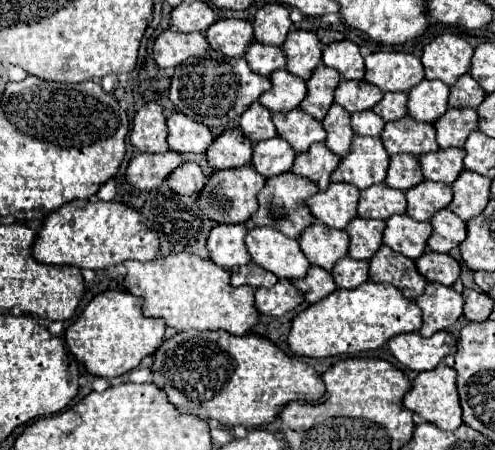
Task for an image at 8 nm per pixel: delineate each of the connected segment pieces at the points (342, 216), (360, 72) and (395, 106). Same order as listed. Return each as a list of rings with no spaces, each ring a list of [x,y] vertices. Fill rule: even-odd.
[[[332,183],[326,191],[318,191],[308,199],[312,215],[328,227],[346,229],[348,223],[358,217],[356,207],[360,189],[346,183]]]
[[[352,41],[330,43],[324,49],[324,65],[338,69],[344,79],[364,79],[366,73],[360,47]]]
[[[384,93],[384,99],[374,107],[374,111],[384,119],[384,121],[394,121],[398,117],[408,115],[408,93]]]

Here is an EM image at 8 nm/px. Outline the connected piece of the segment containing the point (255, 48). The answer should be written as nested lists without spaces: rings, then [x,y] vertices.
[[[254,41],[246,49],[244,57],[246,57],[250,69],[258,75],[270,75],[270,73],[286,67],[286,57],[284,57],[282,47],[268,47],[268,45]]]

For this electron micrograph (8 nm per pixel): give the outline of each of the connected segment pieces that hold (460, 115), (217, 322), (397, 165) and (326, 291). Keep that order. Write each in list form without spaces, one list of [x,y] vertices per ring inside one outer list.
[[[448,109],[444,117],[434,123],[438,131],[440,149],[464,147],[472,131],[478,131],[478,113],[474,109]]]
[[[172,253],[150,263],[126,261],[126,289],[144,299],[146,317],[162,317],[168,327],[176,331],[228,331],[232,335],[246,335],[260,323],[260,313],[254,307],[252,287],[232,287],[230,273],[210,259],[192,253]]]
[[[404,153],[404,155],[394,155],[390,159],[390,169],[388,169],[388,175],[384,181],[388,187],[406,191],[406,189],[420,185],[422,181],[424,181],[424,177],[420,173],[418,157]]]
[[[310,267],[308,275],[304,279],[296,279],[292,283],[304,293],[308,303],[316,303],[316,301],[328,297],[336,289],[332,273],[326,269],[320,269],[320,267]]]

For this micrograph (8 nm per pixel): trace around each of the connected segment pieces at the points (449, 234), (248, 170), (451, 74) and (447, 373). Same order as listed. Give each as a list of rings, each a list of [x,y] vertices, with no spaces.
[[[442,209],[432,217],[432,235],[428,239],[428,247],[438,253],[450,253],[450,249],[458,247],[466,239],[466,221],[462,221],[450,209]]]
[[[252,165],[216,171],[198,195],[200,213],[204,217],[212,217],[216,223],[246,223],[250,219],[250,215],[258,209],[256,195],[264,187],[264,183],[266,183],[266,179]]]
[[[440,35],[424,47],[422,63],[426,71],[426,79],[440,79],[448,87],[456,83],[456,79],[470,71],[474,47],[470,47],[464,39],[456,35]]]
[[[440,363],[436,369],[420,373],[414,379],[412,389],[406,393],[404,405],[412,413],[416,413],[416,415],[424,417],[426,421],[434,423],[438,429],[446,429],[446,431],[458,429],[462,425],[462,407],[460,407],[458,389],[456,389],[456,371],[452,367]]]

